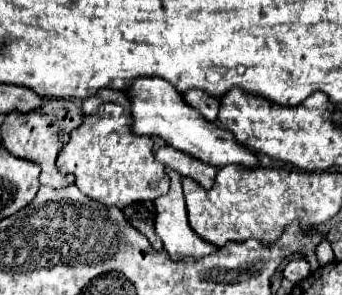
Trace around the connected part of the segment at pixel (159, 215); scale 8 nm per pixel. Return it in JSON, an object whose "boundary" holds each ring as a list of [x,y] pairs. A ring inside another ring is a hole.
{"boundary":[[[166,168],[172,186],[166,196],[156,198],[156,234],[164,242],[164,250],[170,254],[170,258],[202,258],[208,254],[214,254],[216,246],[204,242],[190,230],[188,218],[186,218],[186,206],[184,206],[184,192],[182,192],[182,176],[178,176],[174,170]]]}

